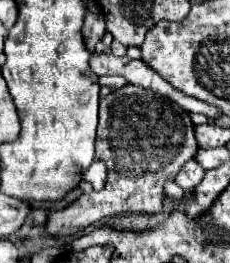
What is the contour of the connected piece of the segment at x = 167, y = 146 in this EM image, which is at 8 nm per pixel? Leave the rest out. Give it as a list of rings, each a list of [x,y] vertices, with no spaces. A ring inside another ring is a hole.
[[[126,84],[100,98],[100,122],[96,158],[106,164],[106,184],[98,192],[82,194],[64,210],[48,216],[46,230],[52,236],[68,236],[86,230],[94,222],[110,220],[118,214],[160,214],[164,212],[164,184],[174,180],[180,168],[198,150],[194,124],[188,112],[152,90]]]

